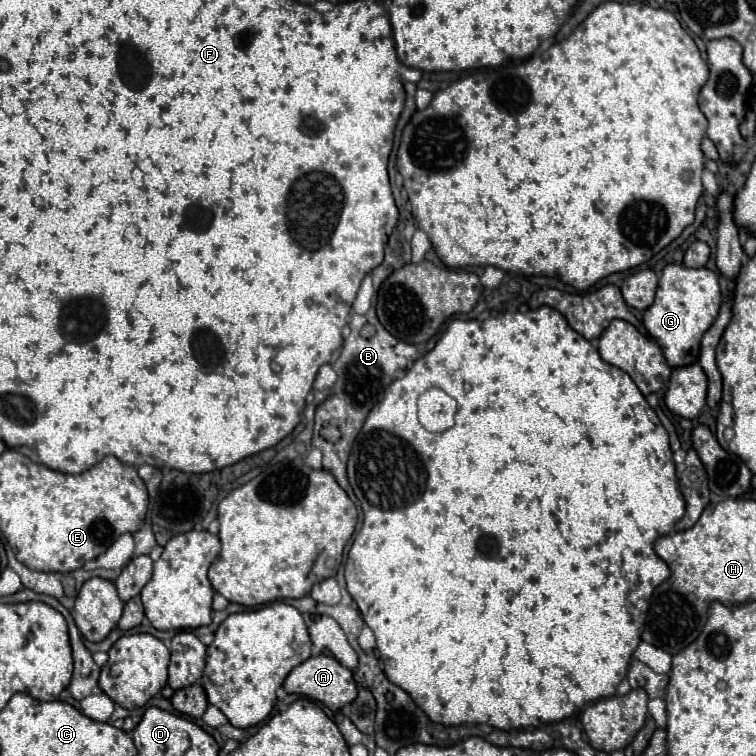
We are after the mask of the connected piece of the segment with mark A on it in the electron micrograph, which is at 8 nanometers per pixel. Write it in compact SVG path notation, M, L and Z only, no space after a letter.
M317 655L309 657L305 663L297 665L285 679L283 683L287 693L297 693L297 695L307 695L315 701L321 701L327 705L331 711L339 711L343 705L351 703L357 697L357 683L353 679L353 671L343 667L335 657L329 655Z

